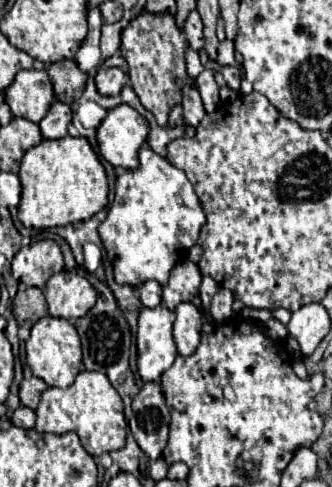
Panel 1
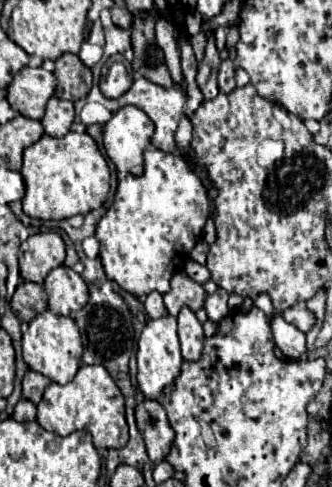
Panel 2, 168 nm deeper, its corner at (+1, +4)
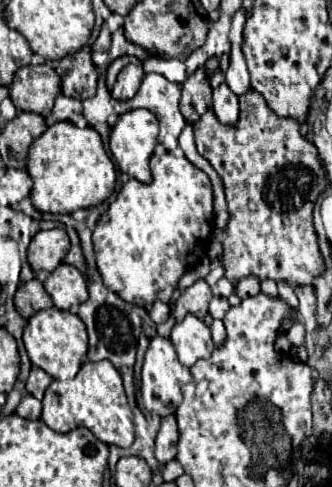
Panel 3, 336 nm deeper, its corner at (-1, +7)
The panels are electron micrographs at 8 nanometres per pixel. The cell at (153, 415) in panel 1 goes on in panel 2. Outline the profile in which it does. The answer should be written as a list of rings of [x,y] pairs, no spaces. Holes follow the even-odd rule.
[[[146,400],[136,408],[136,420],[138,428],[144,436],[146,450],[152,462],[162,462],[166,458],[166,452],[170,452],[170,446],[174,442],[174,430],[170,428],[166,410],[156,400]]]

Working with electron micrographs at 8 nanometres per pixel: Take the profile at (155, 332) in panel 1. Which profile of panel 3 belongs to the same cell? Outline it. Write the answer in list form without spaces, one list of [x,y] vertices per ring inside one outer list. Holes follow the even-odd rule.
[[[152,337],[150,339],[150,345],[146,349],[146,355],[144,355],[144,365],[142,365],[142,399],[144,399],[144,407],[148,411],[156,411],[160,417],[166,417],[166,415],[172,415],[176,411],[176,405],[180,403],[180,397],[182,397],[182,391],[180,387],[186,385],[188,381],[192,379],[188,367],[184,367],[180,361],[178,361],[178,355],[176,355],[176,349],[172,345],[172,341],[168,337]]]

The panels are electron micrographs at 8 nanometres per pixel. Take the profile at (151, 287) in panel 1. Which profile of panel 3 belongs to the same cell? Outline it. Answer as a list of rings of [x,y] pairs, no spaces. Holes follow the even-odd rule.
[[[156,301],[152,307],[150,307],[150,319],[154,321],[154,323],[162,323],[162,321],[166,321],[166,317],[168,317],[168,313],[170,313],[170,309],[168,309],[168,305],[166,303],[162,303],[162,301]]]

